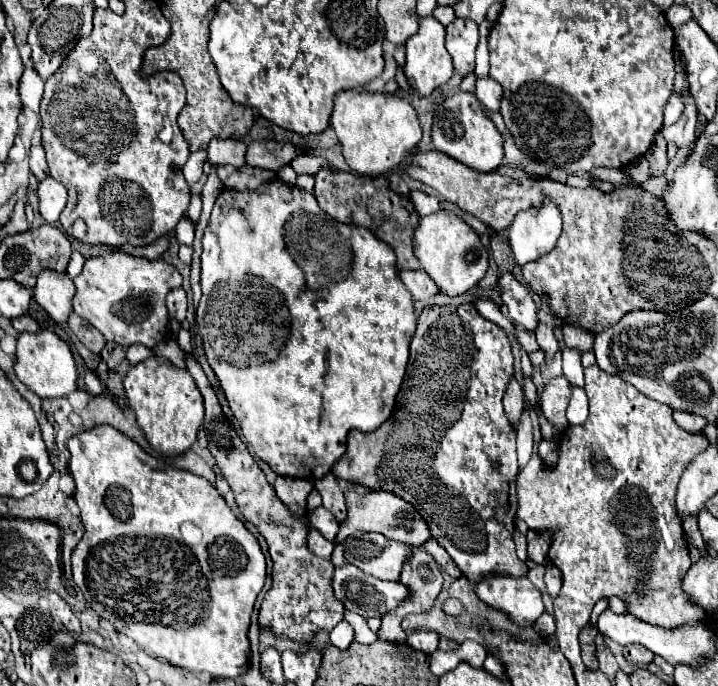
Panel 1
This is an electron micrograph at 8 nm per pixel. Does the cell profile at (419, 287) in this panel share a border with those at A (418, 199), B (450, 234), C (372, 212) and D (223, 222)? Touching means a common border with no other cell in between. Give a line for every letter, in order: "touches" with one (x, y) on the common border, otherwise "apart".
A: apart
B: touches (431, 278)
C: touches (410, 269)
D: touches (405, 286)

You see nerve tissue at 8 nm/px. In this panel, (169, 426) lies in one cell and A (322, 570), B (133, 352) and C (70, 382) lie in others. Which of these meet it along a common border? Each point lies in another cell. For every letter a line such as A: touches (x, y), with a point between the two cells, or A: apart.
A: touches (199, 392)
B: touches (141, 361)
C: apart

